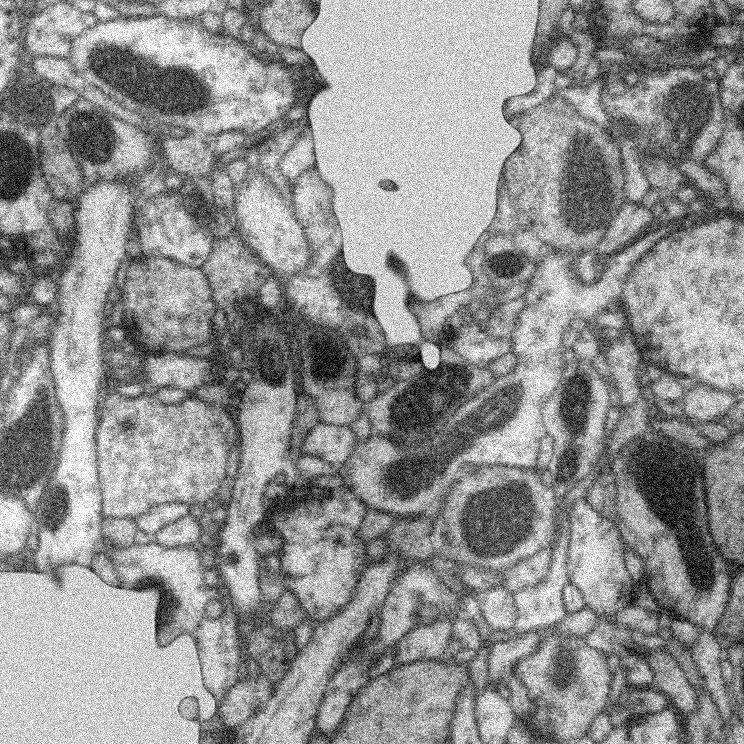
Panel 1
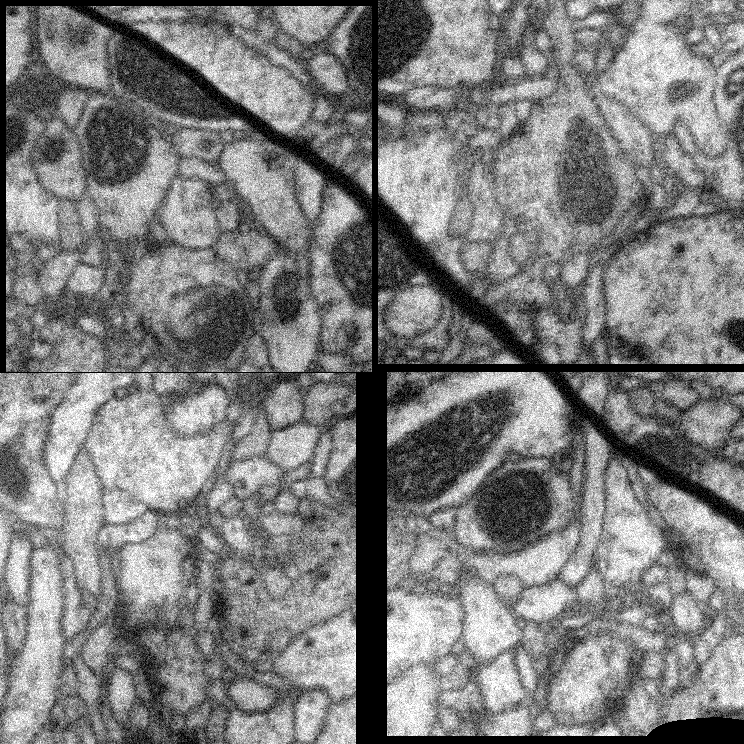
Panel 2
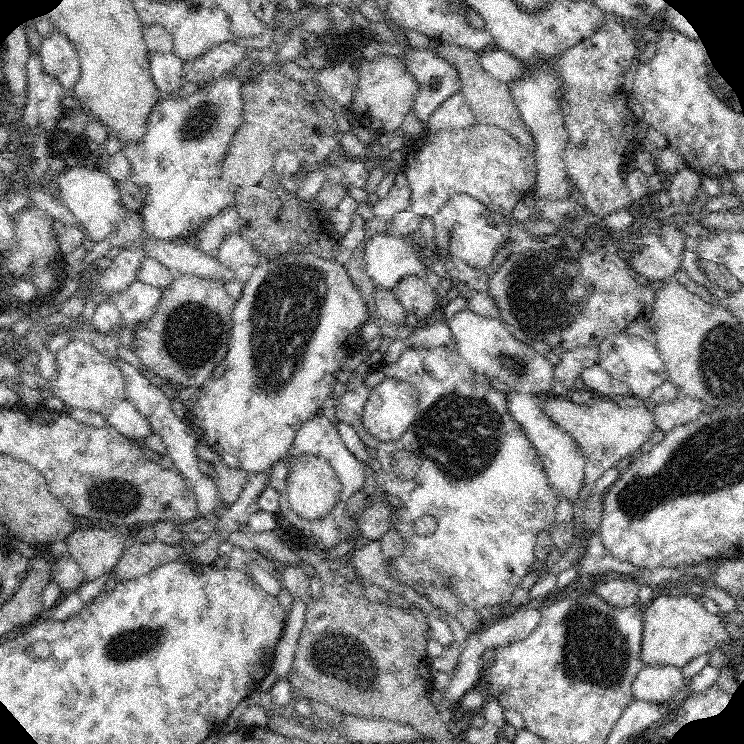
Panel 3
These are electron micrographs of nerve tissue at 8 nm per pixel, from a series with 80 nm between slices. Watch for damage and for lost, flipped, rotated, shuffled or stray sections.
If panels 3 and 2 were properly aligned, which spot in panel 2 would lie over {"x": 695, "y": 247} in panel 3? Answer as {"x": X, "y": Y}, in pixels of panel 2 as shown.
{"x": 51, "y": 245}

